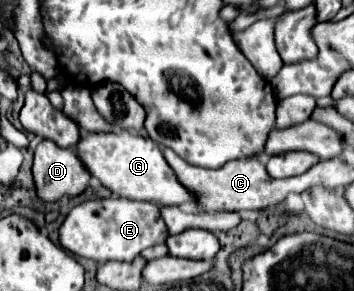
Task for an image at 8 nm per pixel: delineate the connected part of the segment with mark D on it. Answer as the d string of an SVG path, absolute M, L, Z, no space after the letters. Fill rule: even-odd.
M42 140L34 150L32 166L38 196L46 202L62 196L78 196L90 184L90 172L70 148L60 148L52 140Z

